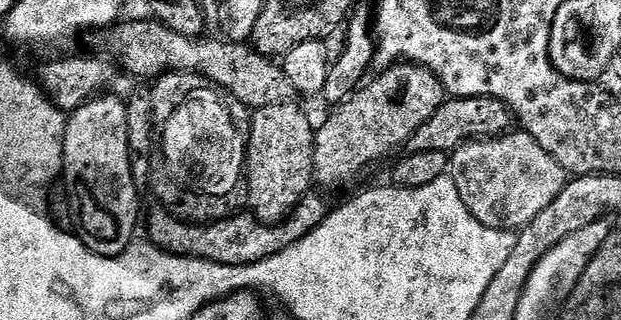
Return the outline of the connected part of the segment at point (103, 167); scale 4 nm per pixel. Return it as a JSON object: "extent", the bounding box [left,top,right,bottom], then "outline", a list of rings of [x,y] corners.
{"extent":[63,94,139,256],"outline":[[[112,94],[96,96],[70,113],[67,129],[63,135],[63,166],[65,176],[71,179],[71,192],[75,195],[75,208],[79,211],[79,224],[84,237],[92,236],[89,247],[102,256],[120,256],[132,243],[135,223],[139,220],[139,192],[131,173],[131,151],[129,150],[129,126],[126,103]]]}

